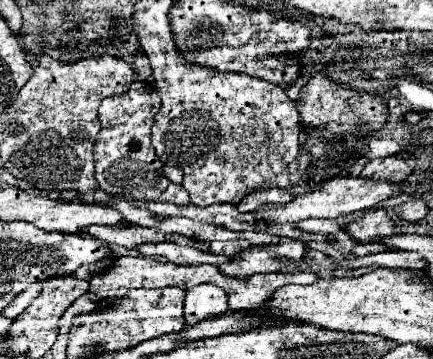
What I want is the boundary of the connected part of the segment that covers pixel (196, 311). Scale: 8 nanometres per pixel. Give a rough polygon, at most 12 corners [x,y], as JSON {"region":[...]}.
{"region":[[197,284],[185,294],[185,320],[225,314],[227,292]]}

